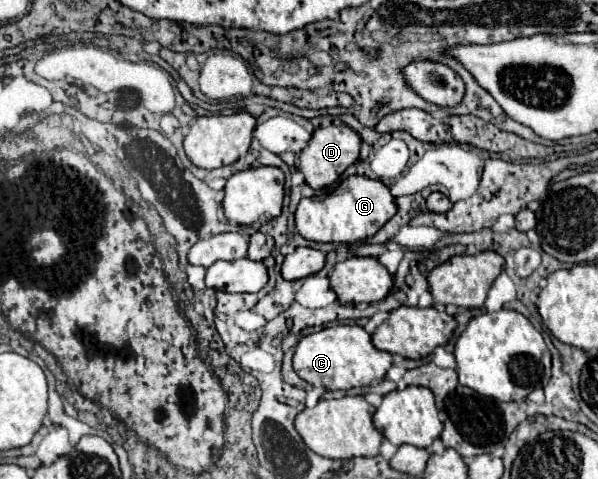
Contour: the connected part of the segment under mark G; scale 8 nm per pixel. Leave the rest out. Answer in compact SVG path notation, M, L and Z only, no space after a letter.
M366 176L344 178L328 196L302 198L296 210L296 230L312 242L352 244L376 234L396 214L396 200L380 180Z

